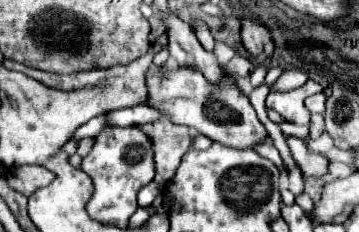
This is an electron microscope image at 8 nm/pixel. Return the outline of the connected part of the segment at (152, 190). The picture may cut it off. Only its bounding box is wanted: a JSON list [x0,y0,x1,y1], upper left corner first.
[138,181,162,207]

